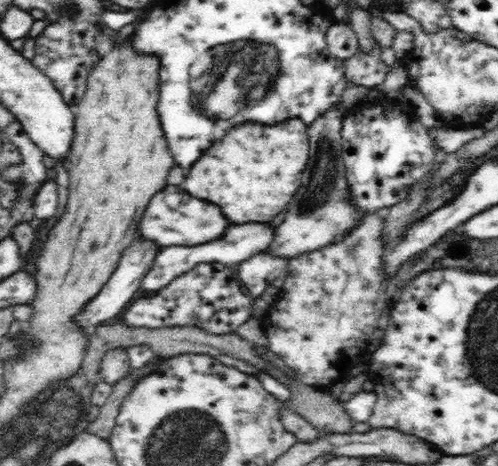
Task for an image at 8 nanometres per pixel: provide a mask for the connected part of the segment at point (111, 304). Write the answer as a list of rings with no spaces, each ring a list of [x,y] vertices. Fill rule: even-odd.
[[[137,236],[135,242],[123,251],[121,260],[117,263],[104,287],[89,302],[86,302],[84,307],[74,316],[74,324],[79,328],[92,331],[105,320],[115,318],[133,300],[133,296],[136,296],[137,292],[142,292],[140,288],[141,281],[150,271],[159,248],[155,243],[144,241],[143,238]]]

